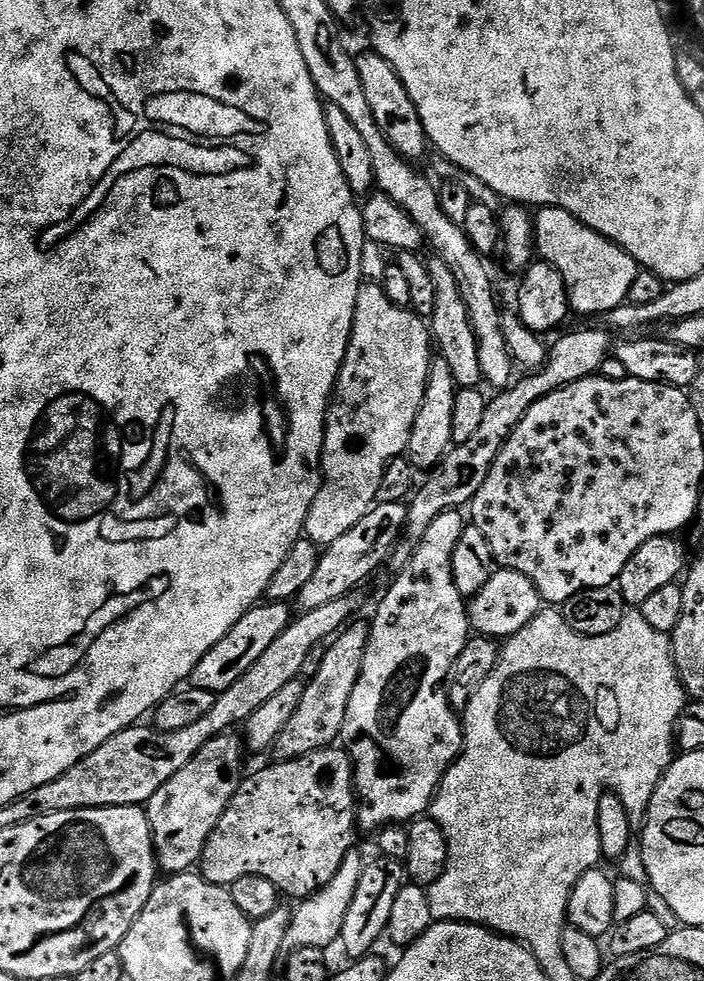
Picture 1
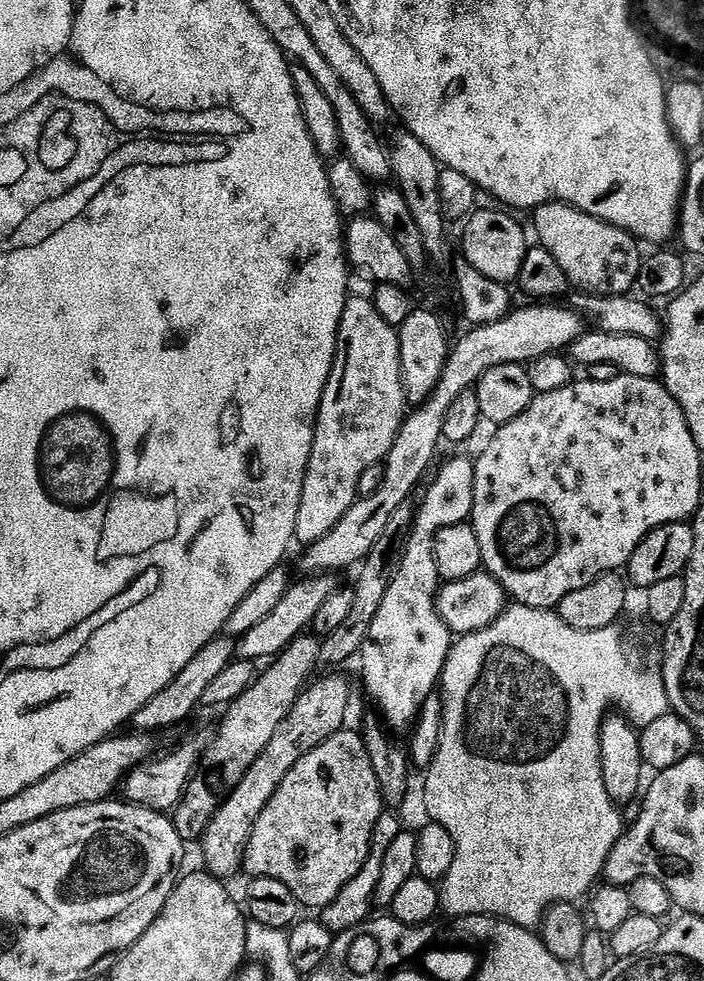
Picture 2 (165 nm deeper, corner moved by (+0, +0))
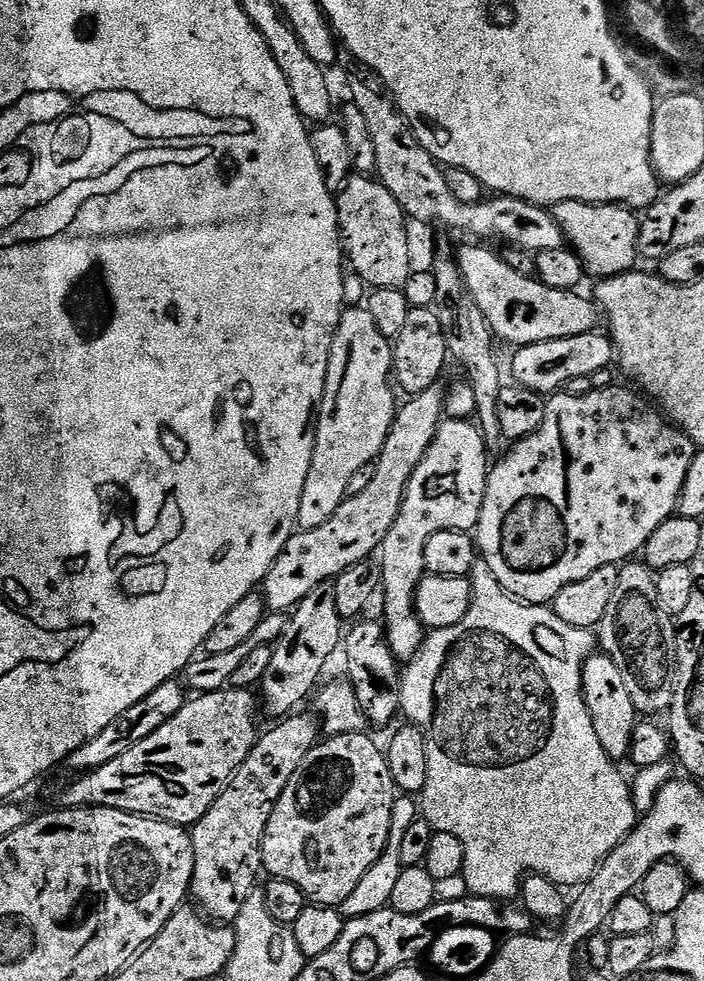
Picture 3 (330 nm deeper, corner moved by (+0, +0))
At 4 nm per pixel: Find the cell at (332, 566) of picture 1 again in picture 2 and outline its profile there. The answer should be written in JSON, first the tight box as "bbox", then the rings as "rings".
{"bbox":[234,574,338,661],"rings":[[[316,574],[304,579],[308,580],[302,581],[301,584],[300,581],[293,583],[292,587],[288,589],[286,598],[282,598],[282,602],[278,602],[278,606],[274,606],[273,612],[266,614],[266,618],[262,618],[262,622],[258,622],[258,626],[254,626],[254,630],[239,637],[234,652],[240,660],[271,661],[280,653],[285,652],[292,640],[305,635],[311,629],[314,614],[318,614],[318,606],[322,606],[322,602],[326,602],[326,598],[330,598],[330,594],[337,591],[338,584],[335,584],[332,581],[333,577],[328,574]]]}

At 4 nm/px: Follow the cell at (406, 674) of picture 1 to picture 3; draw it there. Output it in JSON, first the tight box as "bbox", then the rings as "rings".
{"bbox":[379,419,490,661],"rings":[[[445,419],[406,486],[400,516],[386,534],[382,545],[384,557],[380,560],[379,568],[382,573],[382,600],[384,596],[382,625],[389,650],[397,661],[411,660],[424,645],[426,629],[416,616],[416,588],[426,575],[426,542],[447,528],[467,533],[475,529],[488,481],[488,452],[490,448],[484,443],[484,433],[475,423]]]}

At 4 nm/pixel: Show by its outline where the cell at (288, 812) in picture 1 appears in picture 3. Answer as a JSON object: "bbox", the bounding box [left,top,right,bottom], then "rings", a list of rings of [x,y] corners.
{"bbox":[260,731,398,909],"rings":[[[362,731],[341,736],[328,736],[321,739],[316,747],[310,750],[310,754],[306,754],[302,766],[298,766],[298,770],[294,770],[294,778],[290,778],[290,782],[286,782],[286,790],[282,790],[282,798],[278,798],[278,802],[270,814],[270,822],[266,826],[264,841],[260,844],[263,871],[269,872],[267,875],[277,880],[294,882],[294,886],[298,886],[298,890],[302,890],[305,901],[311,902],[313,905],[339,909],[340,904],[344,903],[346,898],[349,898],[350,894],[353,894],[357,889],[362,876],[378,861],[387,844],[387,839],[390,837],[391,810],[394,808],[398,789],[391,778],[390,770],[387,768],[385,749],[381,745],[379,748],[368,735],[367,731]]]}

